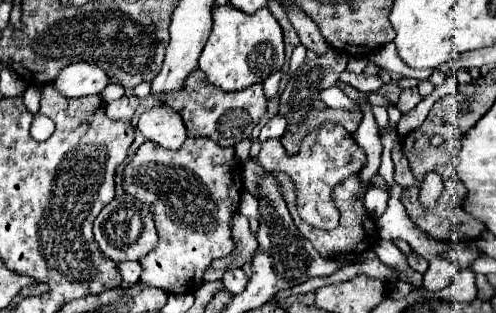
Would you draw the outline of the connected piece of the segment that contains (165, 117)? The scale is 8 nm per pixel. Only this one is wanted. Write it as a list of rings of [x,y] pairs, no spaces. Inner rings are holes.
[[[169,106],[151,108],[141,116],[141,122],[137,124],[141,134],[147,140],[157,142],[163,148],[177,150],[187,140],[187,130],[183,126],[183,118],[175,114]]]

